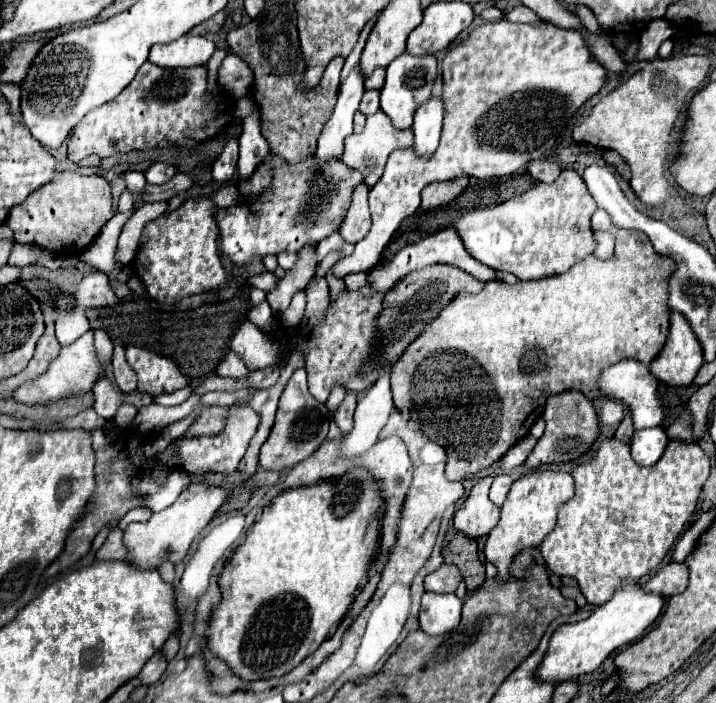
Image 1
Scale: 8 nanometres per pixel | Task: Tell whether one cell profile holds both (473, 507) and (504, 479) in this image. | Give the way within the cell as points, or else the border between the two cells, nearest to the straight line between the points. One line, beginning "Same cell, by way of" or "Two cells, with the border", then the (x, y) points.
Two cells, with the border (493, 475), (493, 482), (489, 489), (489, 497), (490, 500), (494, 502), (494, 504), (497, 504), (499, 507), (501, 507)

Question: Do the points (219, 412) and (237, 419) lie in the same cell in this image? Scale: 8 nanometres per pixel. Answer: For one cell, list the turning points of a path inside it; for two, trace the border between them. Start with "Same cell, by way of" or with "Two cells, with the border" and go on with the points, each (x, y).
Two cells, with the border (179, 441), (201, 437), (212, 437), (220, 434), (220, 432), (223, 432), (224, 428), (226, 427), (229, 408)

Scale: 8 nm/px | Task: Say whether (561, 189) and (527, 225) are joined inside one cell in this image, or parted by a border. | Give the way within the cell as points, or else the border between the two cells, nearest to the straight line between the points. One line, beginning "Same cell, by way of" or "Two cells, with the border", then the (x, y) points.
Same cell, by way of (546, 211)

